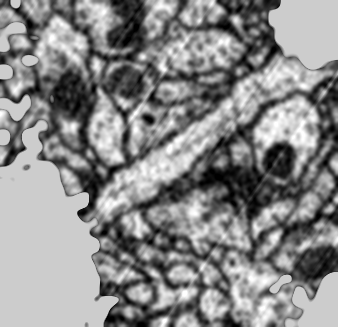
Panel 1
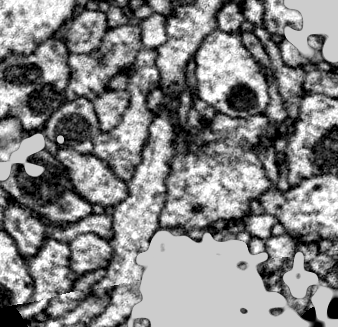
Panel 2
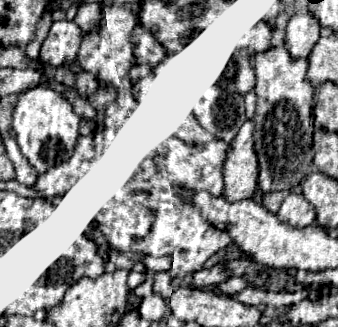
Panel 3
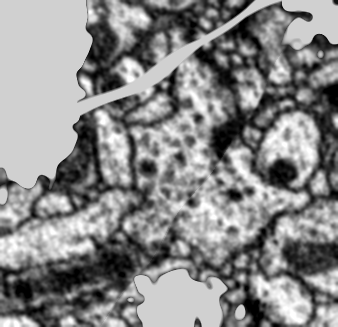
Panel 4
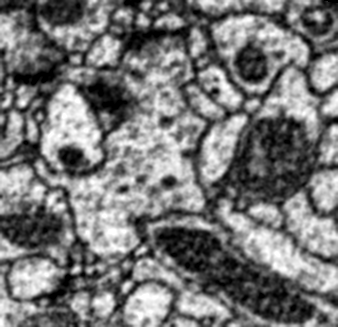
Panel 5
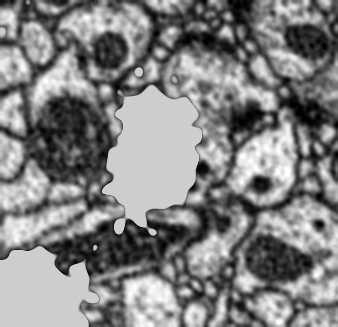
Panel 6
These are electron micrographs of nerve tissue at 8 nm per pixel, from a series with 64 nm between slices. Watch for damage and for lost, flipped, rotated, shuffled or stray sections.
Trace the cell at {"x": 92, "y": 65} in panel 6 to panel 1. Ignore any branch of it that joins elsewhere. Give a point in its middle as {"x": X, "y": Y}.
{"x": 119, "y": 20}

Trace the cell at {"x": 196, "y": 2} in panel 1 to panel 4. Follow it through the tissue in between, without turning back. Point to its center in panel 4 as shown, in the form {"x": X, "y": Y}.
{"x": 208, "y": 190}

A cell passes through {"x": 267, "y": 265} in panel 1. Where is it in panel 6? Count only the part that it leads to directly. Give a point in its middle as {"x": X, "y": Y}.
{"x": 275, "y": 309}

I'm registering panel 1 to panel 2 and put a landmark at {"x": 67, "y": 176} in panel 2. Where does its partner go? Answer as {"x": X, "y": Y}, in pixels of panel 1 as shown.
{"x": 93, "y": 114}

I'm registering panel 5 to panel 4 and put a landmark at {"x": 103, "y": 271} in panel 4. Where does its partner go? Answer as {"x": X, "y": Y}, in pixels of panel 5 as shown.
{"x": 207, "y": 261}

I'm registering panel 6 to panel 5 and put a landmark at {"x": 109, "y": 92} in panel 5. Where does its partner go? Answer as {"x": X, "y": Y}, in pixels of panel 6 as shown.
{"x": 244, "y": 109}

